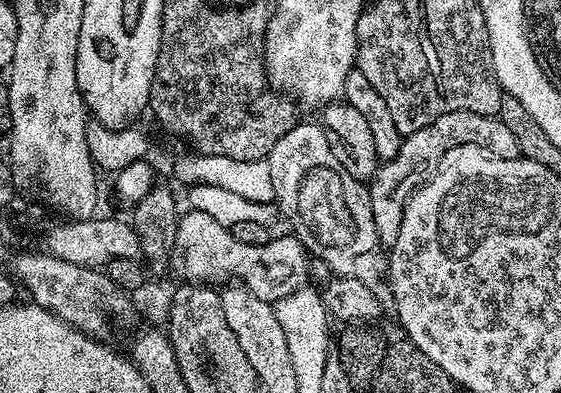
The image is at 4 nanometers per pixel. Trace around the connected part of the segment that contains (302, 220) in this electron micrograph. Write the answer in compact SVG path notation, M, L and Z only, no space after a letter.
M317 122L316 124L294 123L293 129L283 134L279 142L275 142L267 159L274 186L275 204L281 207L282 214L289 219L289 224L293 227L290 228L292 235L301 241L306 253L310 257L318 256L330 268L330 273L359 278L359 282L363 282L363 286L367 286L367 290L375 294L381 305L392 305L393 291L389 288L387 279L389 262L381 236L377 232L373 207L369 201L369 189L362 181L353 178L331 154L324 127Z

